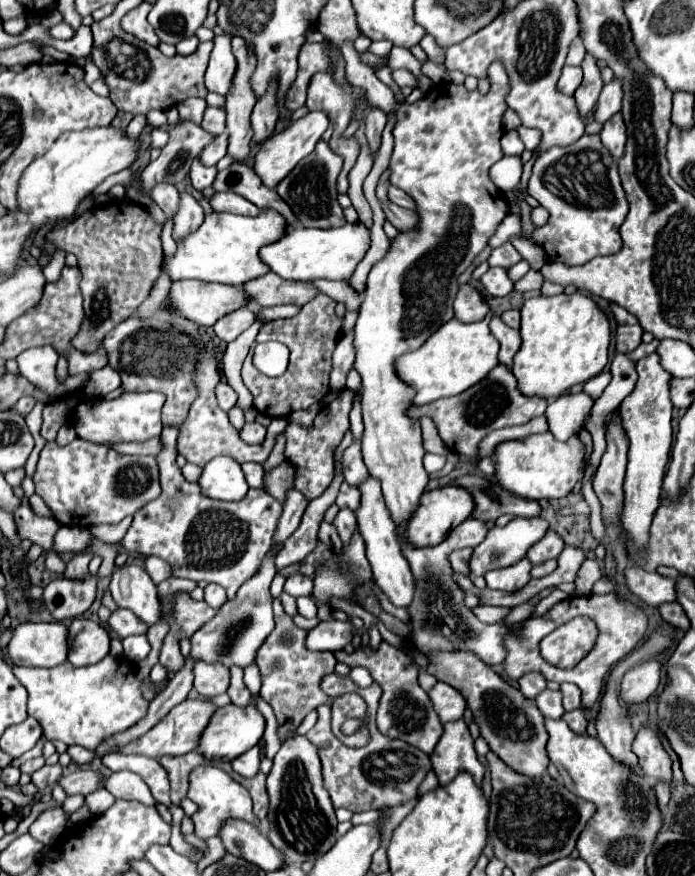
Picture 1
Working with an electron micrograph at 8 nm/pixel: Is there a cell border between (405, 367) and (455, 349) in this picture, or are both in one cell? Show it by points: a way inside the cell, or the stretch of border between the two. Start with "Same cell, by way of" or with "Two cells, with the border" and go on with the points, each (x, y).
Same cell, by way of (430, 362)

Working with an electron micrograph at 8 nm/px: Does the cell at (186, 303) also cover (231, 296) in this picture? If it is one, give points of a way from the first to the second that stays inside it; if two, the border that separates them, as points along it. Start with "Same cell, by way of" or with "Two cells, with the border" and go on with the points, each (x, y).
Same cell, by way of (208, 299)

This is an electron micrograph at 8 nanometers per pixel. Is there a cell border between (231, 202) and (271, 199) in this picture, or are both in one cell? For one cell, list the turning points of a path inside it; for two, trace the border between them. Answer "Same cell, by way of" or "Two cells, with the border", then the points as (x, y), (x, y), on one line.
Two cells, with the border (216, 192), (232, 191), (233, 193), (238, 193), (251, 201), (251, 203), (254, 203), (260, 210)

